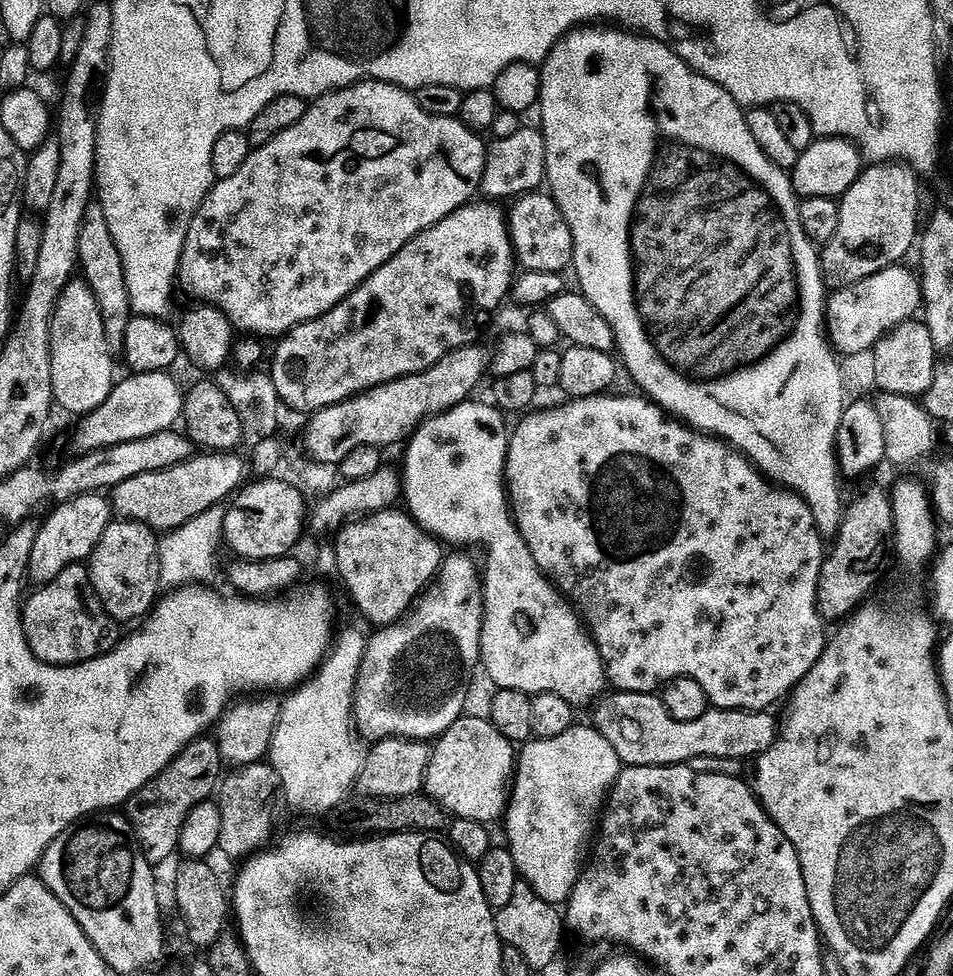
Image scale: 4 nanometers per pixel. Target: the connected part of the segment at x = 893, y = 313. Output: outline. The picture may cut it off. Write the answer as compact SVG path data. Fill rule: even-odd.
M904 267L887 268L854 286L835 289L827 297L826 336L841 357L873 351L888 332L913 319L921 311L922 293L917 273Z

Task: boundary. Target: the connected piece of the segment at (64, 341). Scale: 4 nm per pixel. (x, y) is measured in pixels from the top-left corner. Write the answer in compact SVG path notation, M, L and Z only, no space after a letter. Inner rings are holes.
M82 278L73 279L60 295L54 310L50 330L52 351L52 385L56 395L55 403L60 404L76 418L98 410L106 398L110 398L117 383L116 368L112 365L112 348L108 345L110 334L104 325L104 315L97 302L97 296Z

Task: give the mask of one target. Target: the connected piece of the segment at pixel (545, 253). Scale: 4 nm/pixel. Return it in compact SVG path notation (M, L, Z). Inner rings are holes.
M540 190L529 192L527 196L519 197L511 208L508 228L519 267L530 272L567 273L567 268L569 271L573 267L574 238L562 210L551 195Z

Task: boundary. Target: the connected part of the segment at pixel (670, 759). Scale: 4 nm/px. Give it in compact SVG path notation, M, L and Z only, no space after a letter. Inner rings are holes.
M617 691L616 696L609 695L599 705L596 712L595 731L602 735L614 746L614 750L620 756L625 765L631 766L658 766L659 764L687 765L694 758L734 758L747 761L755 758L761 752L765 752L772 745L778 735L778 720L771 715L771 711L763 712L725 712L722 708L712 708L702 718L694 722L678 722L666 710L663 699L659 695L647 692L622 692Z

